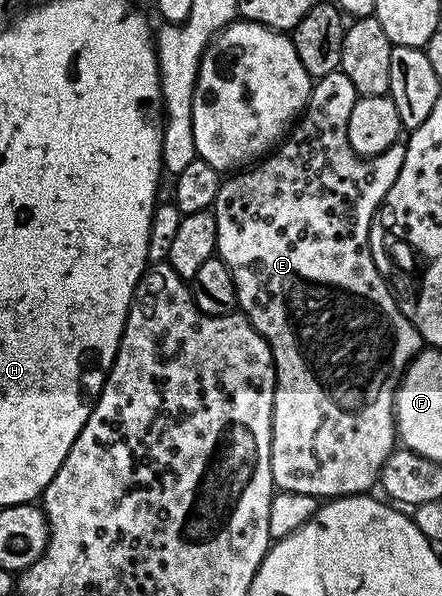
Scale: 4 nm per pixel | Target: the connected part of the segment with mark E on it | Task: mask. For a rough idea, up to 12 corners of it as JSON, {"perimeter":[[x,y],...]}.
{"perimeter":[[316,78],[226,176],[216,256],[267,339],[271,475],[365,495],[423,348],[369,238],[405,146],[357,156]]}

